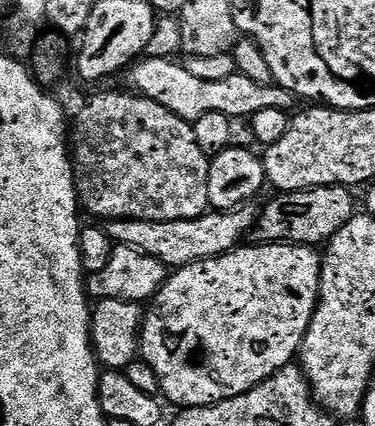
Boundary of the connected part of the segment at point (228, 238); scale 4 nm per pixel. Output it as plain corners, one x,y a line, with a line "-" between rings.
244,207
234,211
208,211
197,219
176,221
150,221
149,219
111,219
105,228
116,245
140,249
145,255
153,255
162,265
177,270
183,265
192,265
210,257
219,257
232,249
240,248
246,233
255,228
256,210

